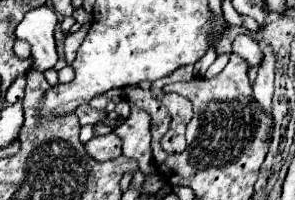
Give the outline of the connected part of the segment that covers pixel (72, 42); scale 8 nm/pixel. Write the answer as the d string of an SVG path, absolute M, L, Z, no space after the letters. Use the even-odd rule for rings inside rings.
M91 18L88 22L84 23L81 28L75 33L68 35L64 40L64 52L67 66L71 66L76 58L76 52L83 42L90 26L93 22Z

